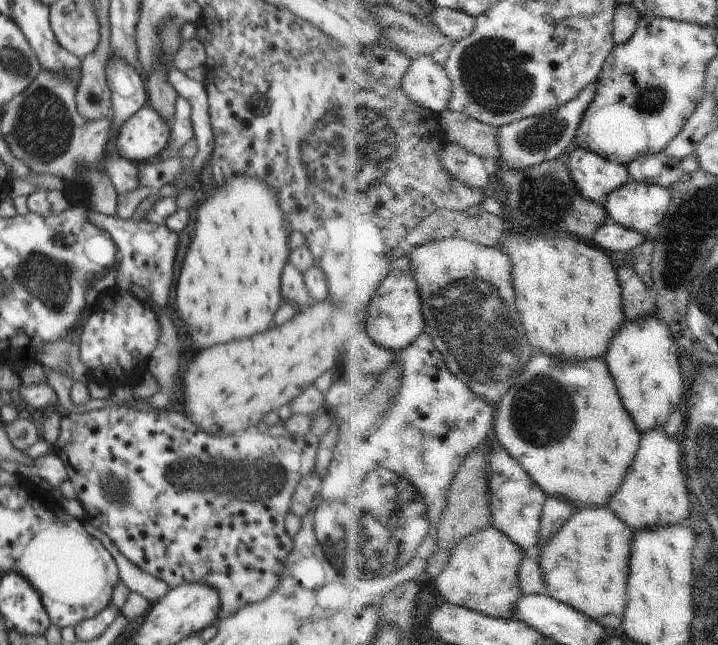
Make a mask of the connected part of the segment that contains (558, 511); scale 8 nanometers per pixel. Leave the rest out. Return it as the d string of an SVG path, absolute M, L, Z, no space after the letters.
M549 496L545 504L545 516L541 528L541 541L536 550L532 553L540 562L543 560L542 548L540 548L540 545L548 545L551 539L555 537L562 530L562 527L570 520L570 517L575 511L576 508L567 500Z

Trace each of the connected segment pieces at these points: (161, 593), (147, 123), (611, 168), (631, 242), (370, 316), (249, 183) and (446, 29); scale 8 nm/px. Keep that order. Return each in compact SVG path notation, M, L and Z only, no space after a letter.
M84 517L78 518L78 520L80 520L92 536L100 539L103 545L110 551L110 554L117 562L121 582L126 585L131 592L141 594L144 598L147 598L153 603L166 596L166 593L171 587L163 580L153 577L151 574L144 572L141 568L138 568L135 564L132 564L128 558L118 552L118 547L114 546L114 543L106 534L102 534L101 530L96 530L94 526L90 526L90 522L86 522Z
M142 106L119 126L113 148L131 166L158 158L167 146L171 130L167 122L153 109Z
M580 146L566 157L579 189L588 200L605 203L608 196L632 180L629 166Z
M610 220L598 231L593 241L604 251L627 253L645 243L649 236Z
M394 269L388 280L377 290L377 296L370 303L366 315L366 340L374 340L390 350L403 352L426 333L428 322L425 315L425 298L414 270Z
M236 175L213 192L216 198L208 198L196 212L194 238L176 284L176 314L198 348L252 338L274 326L274 312L282 302L280 276L291 252L285 214L268 184L248 175Z
M450 7L436 8L434 18L447 38L456 44L469 39L478 22L477 16Z

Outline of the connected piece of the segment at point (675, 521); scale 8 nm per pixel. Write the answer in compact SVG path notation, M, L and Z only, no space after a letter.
M664 428L644 433L637 461L631 467L625 484L613 498L610 508L636 531L682 525L692 514L690 484L682 462L682 444L666 434Z

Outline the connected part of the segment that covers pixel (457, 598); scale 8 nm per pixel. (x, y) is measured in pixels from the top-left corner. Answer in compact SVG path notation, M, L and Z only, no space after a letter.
M495 526L466 540L453 552L448 566L435 579L446 600L482 614L501 619L514 619L524 597L521 587L521 566L531 555L523 551L505 532Z

